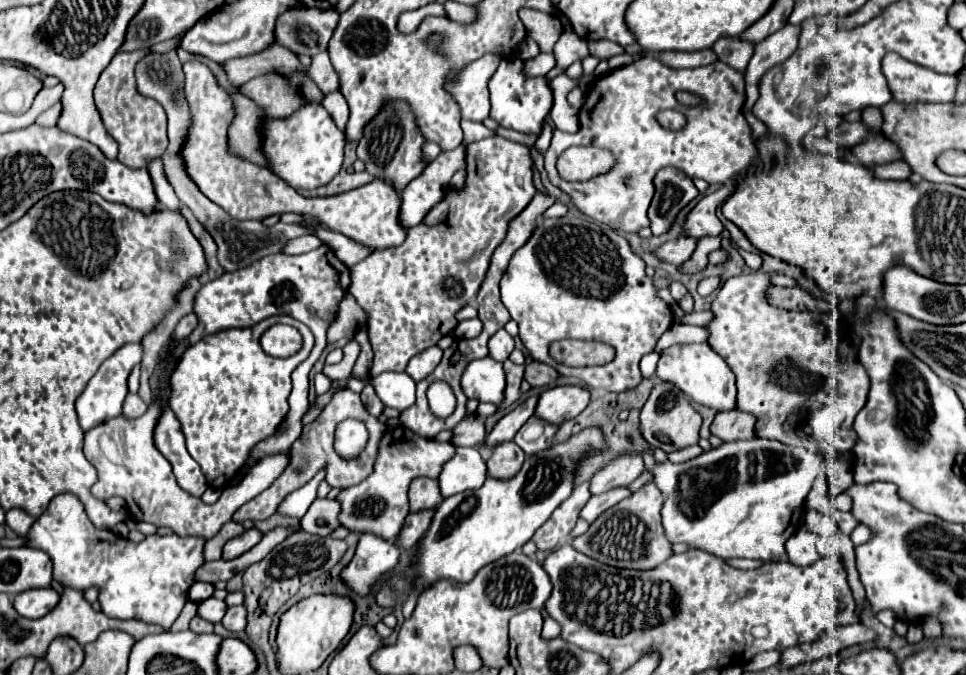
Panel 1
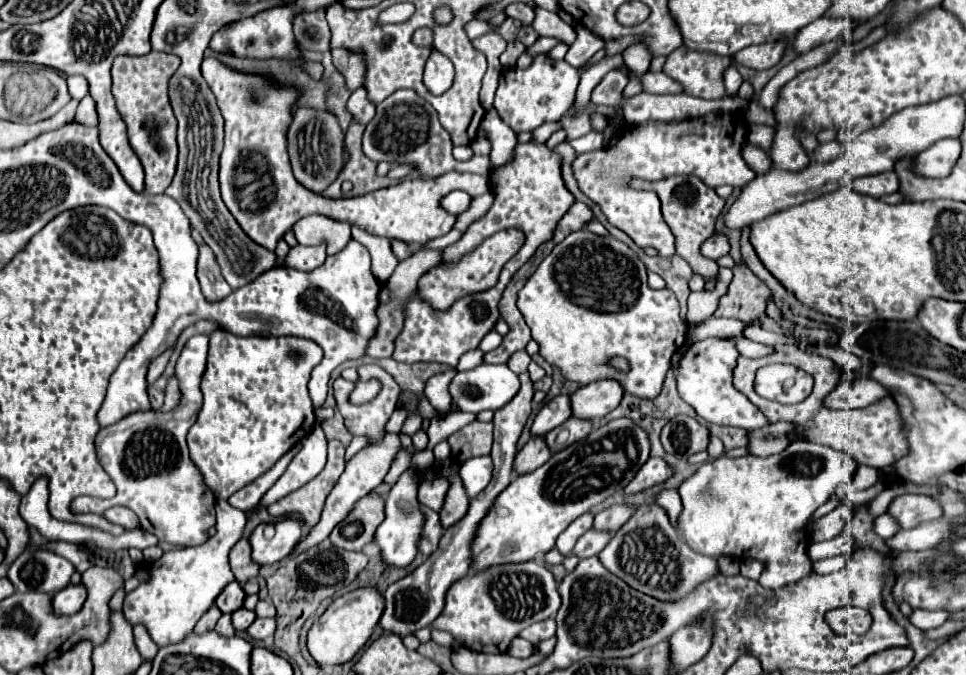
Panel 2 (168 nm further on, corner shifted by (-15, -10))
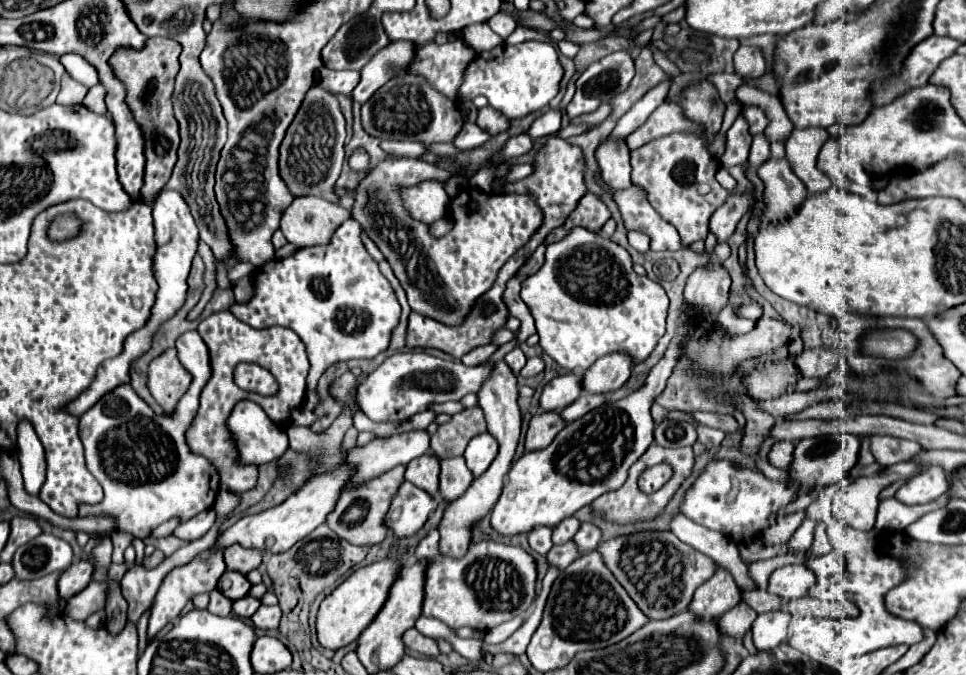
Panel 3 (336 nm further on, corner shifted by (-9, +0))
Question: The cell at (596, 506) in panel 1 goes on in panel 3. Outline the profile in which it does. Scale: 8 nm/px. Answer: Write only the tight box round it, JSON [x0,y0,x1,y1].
[547,542,579,570]

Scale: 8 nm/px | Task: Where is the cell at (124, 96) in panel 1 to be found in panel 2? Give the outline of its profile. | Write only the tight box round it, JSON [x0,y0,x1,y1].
[111,52,179,194]

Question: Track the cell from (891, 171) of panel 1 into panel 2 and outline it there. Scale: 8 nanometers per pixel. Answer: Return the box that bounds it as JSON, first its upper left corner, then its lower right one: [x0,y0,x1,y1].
[853,170,899,198]

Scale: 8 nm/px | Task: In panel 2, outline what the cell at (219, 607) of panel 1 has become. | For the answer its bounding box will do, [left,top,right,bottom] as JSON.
[231,608,255,632]

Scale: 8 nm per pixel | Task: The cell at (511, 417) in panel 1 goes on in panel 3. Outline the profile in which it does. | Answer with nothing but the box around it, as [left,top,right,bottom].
[541,374,583,412]

